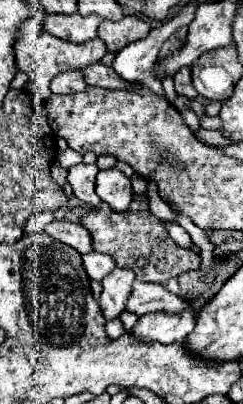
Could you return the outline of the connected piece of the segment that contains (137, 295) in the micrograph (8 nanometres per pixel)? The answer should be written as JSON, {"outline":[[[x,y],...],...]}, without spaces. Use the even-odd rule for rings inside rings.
{"outline":[[[134,281],[130,299],[126,303],[126,311],[136,313],[138,317],[152,311],[182,311],[184,307],[188,307],[188,303],[184,303],[178,295],[166,291],[162,285],[142,281]]]}

